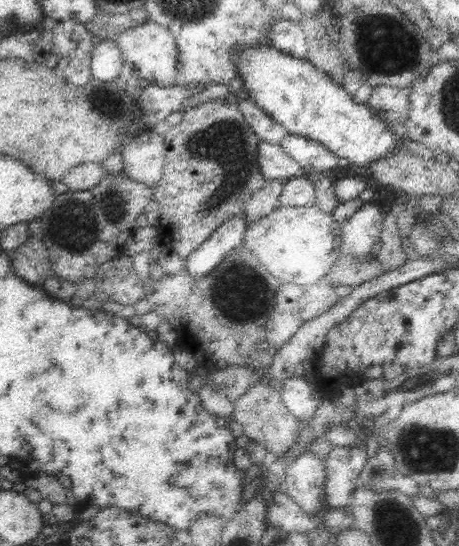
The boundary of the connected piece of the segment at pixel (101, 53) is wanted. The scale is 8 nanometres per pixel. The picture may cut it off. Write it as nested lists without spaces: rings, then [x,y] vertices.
[[[113,38],[97,39],[97,43],[92,50],[92,59],[90,69],[92,78],[101,82],[114,81],[124,60]]]

